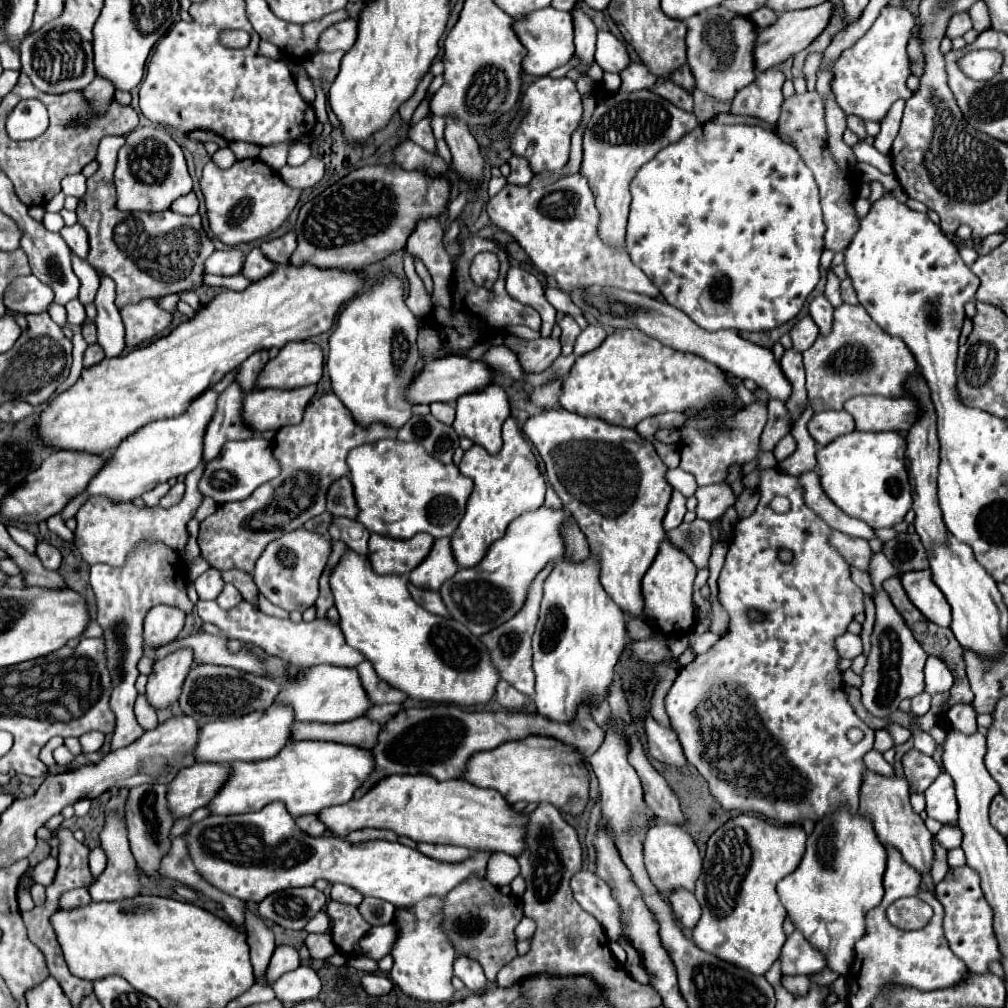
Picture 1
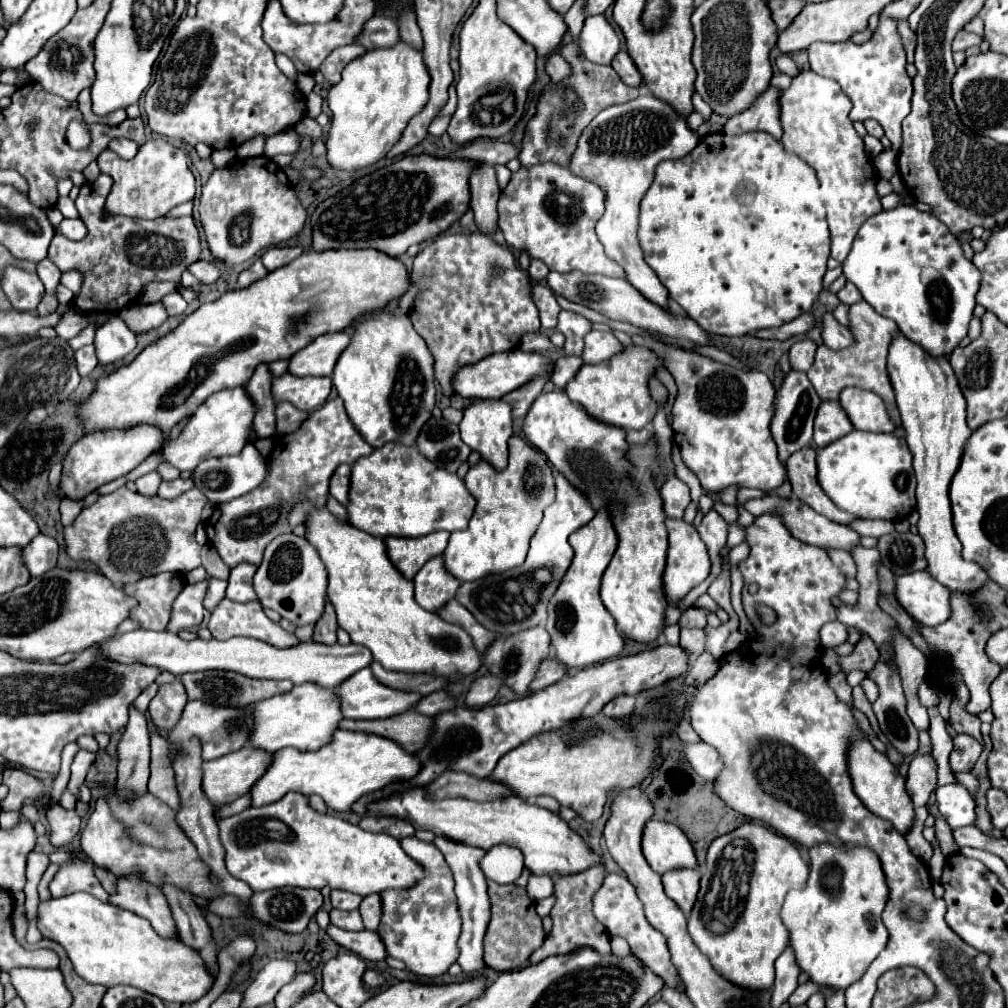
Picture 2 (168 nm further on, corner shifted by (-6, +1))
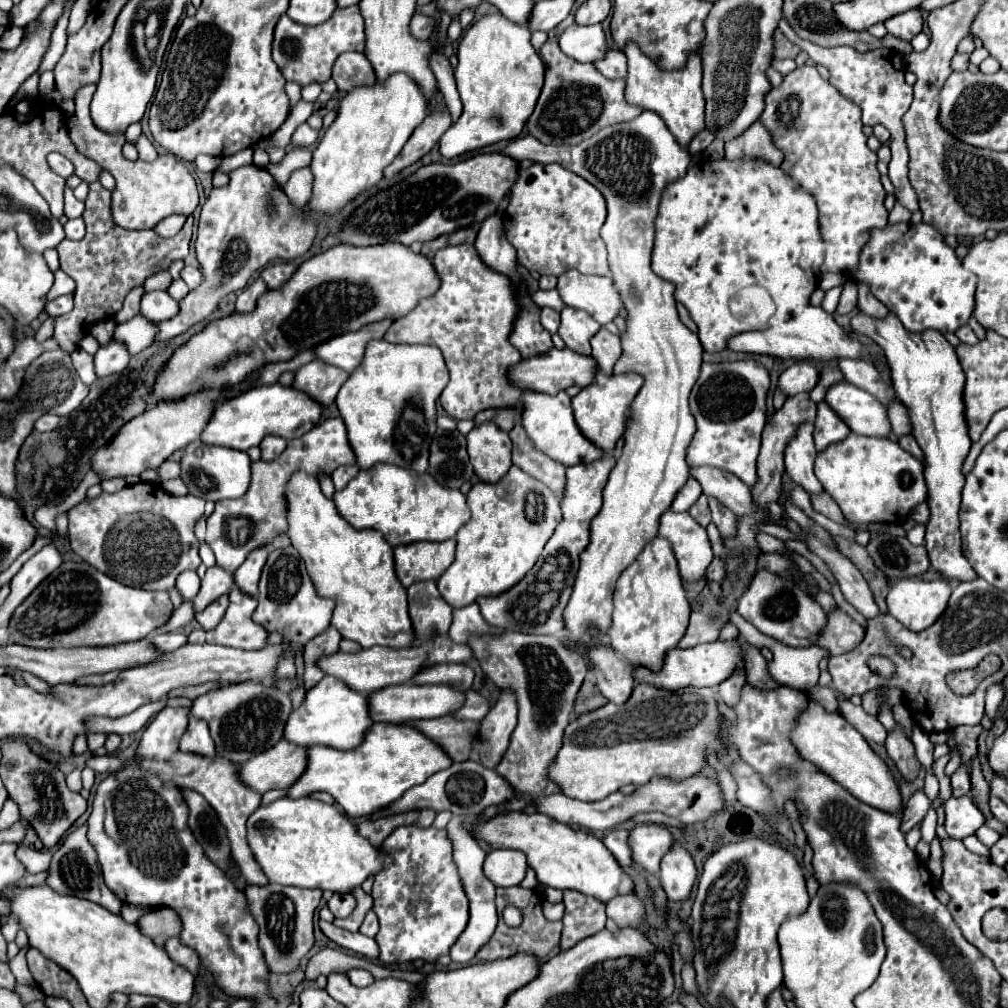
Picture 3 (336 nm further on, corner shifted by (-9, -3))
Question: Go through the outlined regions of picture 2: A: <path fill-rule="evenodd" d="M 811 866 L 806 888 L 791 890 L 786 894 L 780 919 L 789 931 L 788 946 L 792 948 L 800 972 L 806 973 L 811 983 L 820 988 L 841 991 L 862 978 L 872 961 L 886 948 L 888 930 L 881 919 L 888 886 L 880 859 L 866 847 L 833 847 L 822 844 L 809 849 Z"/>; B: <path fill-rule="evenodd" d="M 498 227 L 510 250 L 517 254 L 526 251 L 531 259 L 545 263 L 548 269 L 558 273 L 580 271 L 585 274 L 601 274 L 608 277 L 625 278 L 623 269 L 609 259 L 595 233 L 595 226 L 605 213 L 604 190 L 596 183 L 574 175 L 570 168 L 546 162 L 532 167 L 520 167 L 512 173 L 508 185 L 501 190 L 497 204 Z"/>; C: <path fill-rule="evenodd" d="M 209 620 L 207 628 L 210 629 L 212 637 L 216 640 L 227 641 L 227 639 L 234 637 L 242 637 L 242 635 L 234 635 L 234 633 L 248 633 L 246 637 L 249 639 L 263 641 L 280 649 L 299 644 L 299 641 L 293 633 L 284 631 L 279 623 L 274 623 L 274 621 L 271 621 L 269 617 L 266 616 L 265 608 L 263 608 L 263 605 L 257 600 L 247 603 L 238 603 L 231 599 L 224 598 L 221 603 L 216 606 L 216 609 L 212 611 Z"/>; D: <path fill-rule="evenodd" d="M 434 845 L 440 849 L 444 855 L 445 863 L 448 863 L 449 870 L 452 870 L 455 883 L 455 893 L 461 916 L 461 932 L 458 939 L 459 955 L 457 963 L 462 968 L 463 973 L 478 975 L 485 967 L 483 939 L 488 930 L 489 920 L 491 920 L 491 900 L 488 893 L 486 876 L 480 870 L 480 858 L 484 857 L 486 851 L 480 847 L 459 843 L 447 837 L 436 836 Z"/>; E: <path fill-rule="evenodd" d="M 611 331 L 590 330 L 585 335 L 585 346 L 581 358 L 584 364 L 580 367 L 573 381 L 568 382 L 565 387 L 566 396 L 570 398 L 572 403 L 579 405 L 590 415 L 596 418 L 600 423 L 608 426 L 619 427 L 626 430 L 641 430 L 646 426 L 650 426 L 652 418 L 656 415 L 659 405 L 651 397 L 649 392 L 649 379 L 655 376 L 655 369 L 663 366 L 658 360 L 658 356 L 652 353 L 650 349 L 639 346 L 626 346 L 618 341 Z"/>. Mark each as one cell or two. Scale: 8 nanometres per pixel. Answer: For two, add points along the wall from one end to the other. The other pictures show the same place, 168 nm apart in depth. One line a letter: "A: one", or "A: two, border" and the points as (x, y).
A: one
B: one
C: one
D: one
E: two, border (625, 347), (608, 360), (584, 364)

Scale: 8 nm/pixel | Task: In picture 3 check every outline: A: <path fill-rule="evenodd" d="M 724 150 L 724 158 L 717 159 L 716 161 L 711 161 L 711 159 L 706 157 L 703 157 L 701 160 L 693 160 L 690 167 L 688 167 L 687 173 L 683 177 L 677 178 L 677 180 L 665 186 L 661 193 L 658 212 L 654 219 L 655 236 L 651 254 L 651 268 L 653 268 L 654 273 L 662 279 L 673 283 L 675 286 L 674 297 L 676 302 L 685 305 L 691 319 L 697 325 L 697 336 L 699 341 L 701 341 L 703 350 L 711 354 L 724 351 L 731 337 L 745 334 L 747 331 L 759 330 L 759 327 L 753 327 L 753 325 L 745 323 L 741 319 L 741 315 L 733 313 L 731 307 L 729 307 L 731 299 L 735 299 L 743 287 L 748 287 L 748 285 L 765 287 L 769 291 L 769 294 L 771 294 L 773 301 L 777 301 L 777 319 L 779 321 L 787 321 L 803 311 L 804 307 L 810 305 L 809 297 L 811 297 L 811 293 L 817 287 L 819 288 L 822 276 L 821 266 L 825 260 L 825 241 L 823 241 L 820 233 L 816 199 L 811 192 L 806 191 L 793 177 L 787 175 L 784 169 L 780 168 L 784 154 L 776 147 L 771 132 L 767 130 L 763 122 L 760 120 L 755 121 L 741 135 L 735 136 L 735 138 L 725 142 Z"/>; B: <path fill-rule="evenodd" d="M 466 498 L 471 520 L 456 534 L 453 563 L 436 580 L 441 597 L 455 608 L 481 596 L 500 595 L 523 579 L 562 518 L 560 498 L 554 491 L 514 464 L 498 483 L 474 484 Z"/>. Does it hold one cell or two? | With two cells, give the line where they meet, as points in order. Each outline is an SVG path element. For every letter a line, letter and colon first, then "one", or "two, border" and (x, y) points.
A: two, border (723, 158), (734, 159), (740, 156), (759, 156), (779, 167)
B: one

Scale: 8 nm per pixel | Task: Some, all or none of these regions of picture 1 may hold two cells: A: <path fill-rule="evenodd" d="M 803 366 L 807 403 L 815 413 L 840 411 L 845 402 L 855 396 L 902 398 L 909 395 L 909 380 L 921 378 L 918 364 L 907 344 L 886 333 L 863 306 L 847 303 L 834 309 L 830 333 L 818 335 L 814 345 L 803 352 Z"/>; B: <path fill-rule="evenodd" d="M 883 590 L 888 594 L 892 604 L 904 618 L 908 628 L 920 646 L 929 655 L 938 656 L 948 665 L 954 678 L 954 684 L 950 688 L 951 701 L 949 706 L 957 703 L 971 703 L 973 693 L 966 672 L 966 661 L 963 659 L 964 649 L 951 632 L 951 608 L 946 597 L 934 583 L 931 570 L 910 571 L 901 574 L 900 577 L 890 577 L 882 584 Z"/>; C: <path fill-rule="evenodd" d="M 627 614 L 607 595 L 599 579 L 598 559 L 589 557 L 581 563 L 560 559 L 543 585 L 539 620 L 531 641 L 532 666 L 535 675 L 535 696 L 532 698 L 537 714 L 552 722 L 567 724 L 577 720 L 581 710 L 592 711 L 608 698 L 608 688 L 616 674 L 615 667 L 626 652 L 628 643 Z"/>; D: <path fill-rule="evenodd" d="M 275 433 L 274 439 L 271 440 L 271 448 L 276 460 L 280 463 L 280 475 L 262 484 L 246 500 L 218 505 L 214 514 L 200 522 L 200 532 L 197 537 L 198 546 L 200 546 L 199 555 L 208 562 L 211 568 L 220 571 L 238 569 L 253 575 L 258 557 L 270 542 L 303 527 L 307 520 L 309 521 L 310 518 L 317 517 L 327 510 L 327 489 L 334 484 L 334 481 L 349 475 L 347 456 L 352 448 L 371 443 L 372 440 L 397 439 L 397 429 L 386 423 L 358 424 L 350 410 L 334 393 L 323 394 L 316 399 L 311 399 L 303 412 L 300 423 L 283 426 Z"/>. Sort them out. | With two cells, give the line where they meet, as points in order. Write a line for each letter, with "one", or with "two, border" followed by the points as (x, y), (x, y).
A: one
B: two, border (900, 577), (901, 586), (911, 603), (932, 622), (948, 627)
C: one
D: one

